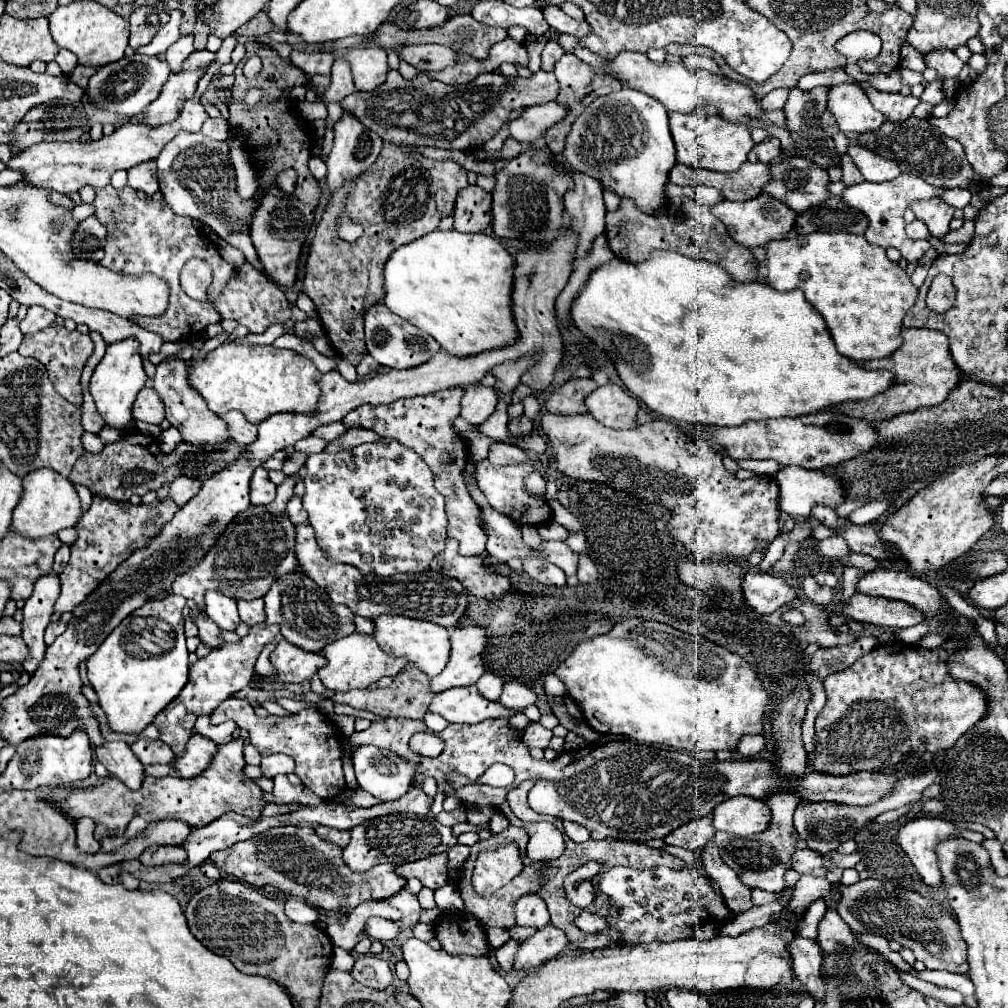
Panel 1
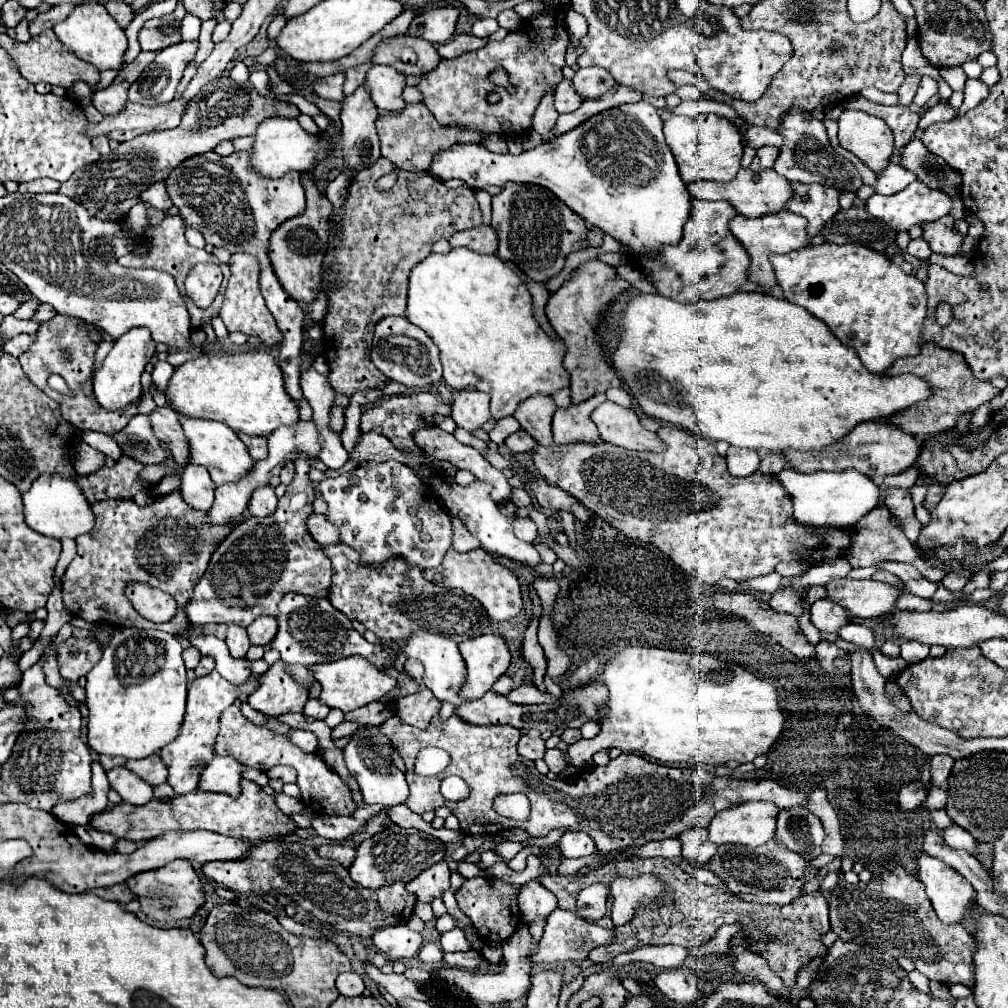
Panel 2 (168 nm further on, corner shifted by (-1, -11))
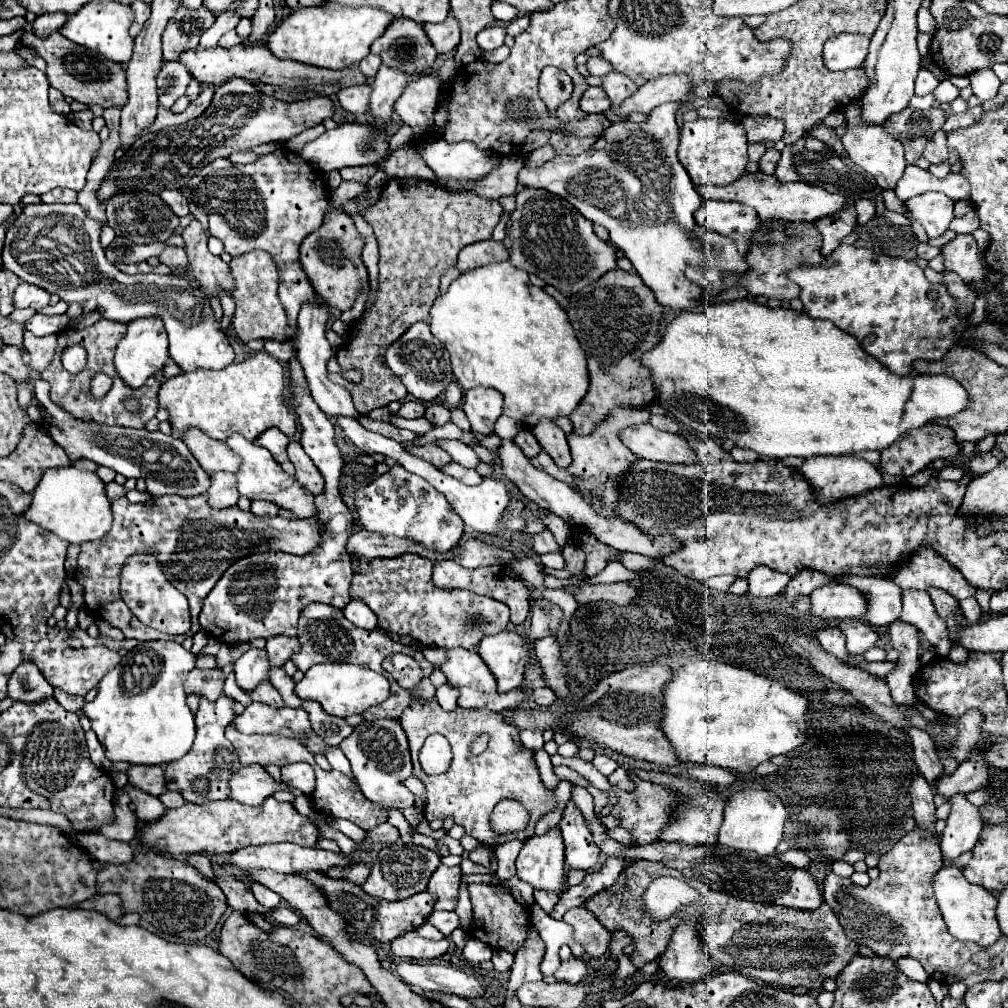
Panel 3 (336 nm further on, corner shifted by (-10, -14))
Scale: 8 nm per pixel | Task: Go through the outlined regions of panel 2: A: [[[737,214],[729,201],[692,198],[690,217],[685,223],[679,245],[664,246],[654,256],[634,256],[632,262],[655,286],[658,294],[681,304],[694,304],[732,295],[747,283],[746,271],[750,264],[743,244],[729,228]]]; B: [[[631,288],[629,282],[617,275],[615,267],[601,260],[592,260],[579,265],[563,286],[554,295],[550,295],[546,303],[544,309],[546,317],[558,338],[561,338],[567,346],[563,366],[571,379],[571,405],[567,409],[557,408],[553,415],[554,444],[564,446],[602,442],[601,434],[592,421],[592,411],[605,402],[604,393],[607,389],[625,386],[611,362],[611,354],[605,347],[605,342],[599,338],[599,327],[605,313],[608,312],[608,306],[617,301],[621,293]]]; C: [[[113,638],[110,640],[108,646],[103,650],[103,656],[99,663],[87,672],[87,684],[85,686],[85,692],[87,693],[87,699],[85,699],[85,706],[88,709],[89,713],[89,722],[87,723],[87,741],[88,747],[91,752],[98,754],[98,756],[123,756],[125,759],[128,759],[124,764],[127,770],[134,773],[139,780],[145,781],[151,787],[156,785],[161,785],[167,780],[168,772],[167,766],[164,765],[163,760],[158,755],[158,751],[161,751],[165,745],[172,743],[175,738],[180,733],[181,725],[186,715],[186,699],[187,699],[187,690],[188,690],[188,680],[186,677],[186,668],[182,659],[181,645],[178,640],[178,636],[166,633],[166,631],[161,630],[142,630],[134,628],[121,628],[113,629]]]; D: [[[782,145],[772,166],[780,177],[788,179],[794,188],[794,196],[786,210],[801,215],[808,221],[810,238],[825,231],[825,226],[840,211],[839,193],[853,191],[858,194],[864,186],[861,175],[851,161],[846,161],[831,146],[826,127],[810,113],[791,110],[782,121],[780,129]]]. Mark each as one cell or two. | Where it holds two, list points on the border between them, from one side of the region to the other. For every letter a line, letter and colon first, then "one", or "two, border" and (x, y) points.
A: one
B: two, border (603, 394), (593, 394), (585, 400), (571, 404)
C: two, border (157, 753), (142, 758), (128, 760)
D: two, border (790, 182), (823, 184), (835, 188), (839, 192)

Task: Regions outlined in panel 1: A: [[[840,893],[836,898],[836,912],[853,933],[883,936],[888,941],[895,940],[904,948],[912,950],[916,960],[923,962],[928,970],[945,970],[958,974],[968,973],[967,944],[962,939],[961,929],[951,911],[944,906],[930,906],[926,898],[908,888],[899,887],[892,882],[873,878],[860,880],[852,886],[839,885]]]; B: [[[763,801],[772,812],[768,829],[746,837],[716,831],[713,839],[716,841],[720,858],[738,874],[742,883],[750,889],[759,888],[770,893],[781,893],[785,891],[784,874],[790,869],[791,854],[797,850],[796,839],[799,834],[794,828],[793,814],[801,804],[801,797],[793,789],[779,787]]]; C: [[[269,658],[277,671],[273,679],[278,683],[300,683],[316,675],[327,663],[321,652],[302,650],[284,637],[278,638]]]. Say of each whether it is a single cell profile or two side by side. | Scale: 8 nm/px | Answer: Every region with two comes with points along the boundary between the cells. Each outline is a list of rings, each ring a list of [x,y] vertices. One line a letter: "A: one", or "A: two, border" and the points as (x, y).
A: one
B: one
C: one

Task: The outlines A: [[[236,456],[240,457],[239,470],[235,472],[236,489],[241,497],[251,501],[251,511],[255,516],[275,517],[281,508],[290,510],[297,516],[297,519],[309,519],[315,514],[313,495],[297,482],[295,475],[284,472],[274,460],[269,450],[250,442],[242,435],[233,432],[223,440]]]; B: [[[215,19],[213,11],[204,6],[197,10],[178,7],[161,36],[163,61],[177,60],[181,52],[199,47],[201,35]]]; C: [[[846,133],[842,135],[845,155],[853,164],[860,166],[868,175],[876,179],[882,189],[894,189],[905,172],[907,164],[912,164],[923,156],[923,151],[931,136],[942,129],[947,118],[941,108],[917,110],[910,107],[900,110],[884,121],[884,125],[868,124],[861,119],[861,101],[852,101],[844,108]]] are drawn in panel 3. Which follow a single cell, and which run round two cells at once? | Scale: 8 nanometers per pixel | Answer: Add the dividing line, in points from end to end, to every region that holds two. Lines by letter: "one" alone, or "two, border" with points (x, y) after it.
A: two, border (251, 501), (253, 499), (265, 499), (272, 501), (280, 508)
B: one
C: two, border (883, 125), (883, 128), (901, 143), (907, 163)

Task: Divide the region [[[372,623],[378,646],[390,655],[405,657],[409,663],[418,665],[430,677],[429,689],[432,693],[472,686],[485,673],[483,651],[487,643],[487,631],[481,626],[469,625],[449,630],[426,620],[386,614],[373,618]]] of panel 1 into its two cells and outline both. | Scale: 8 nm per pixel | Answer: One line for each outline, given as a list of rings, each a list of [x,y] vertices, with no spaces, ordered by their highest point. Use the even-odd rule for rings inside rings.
[[[381,614],[372,620],[373,636],[378,646],[393,656],[407,658],[409,663],[418,665],[418,668],[433,678],[440,674],[448,663],[451,644],[449,640],[450,630],[439,624],[433,624],[426,620],[418,620],[402,615]]]
[[[481,626],[454,627],[450,630],[451,644],[448,663],[440,674],[429,680],[432,693],[452,688],[468,687],[485,673],[483,651],[487,643],[487,631]]]

